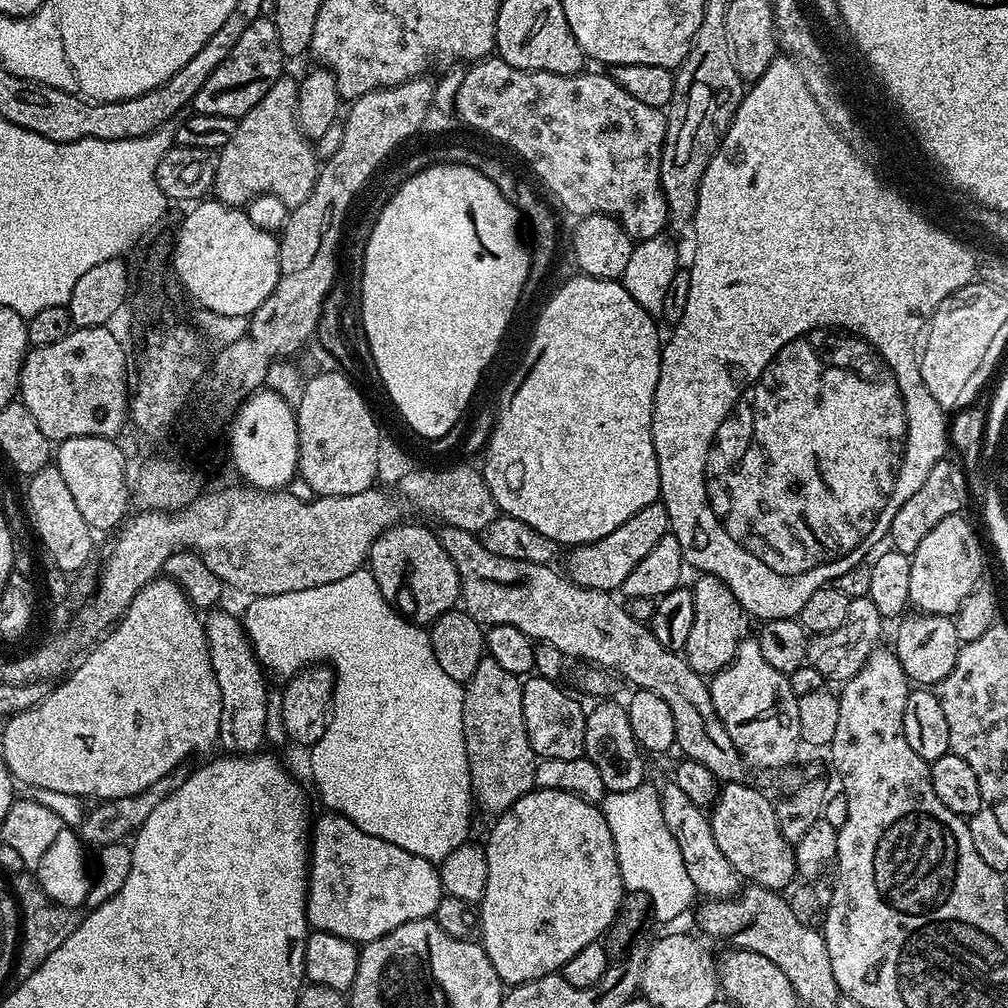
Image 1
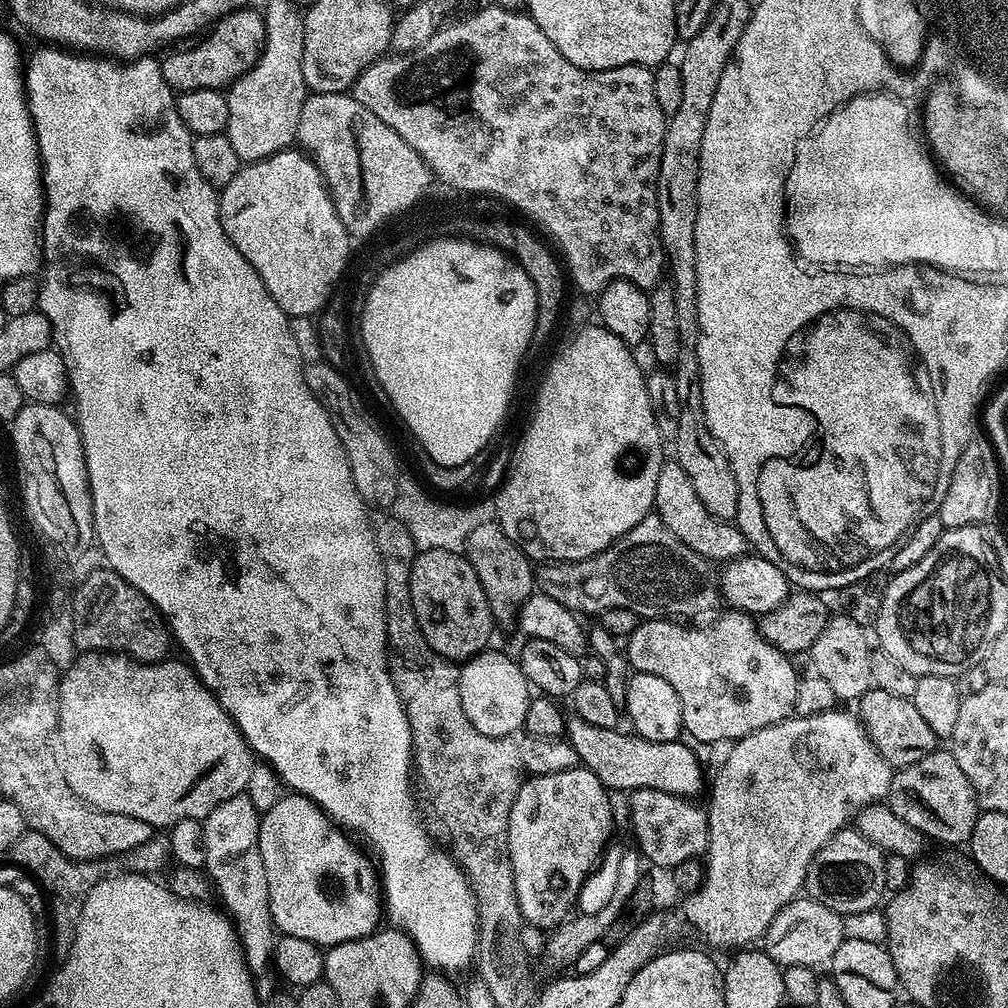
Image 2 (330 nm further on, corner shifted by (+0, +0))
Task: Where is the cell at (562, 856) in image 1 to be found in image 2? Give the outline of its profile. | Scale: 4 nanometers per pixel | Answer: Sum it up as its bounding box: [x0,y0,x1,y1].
[508,766,614,930]

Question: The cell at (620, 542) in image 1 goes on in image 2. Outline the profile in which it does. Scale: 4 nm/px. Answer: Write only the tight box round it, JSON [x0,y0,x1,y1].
[654,462,749,562]

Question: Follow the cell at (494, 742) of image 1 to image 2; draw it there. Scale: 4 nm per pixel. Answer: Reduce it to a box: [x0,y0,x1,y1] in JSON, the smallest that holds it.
[463,518,536,625]

